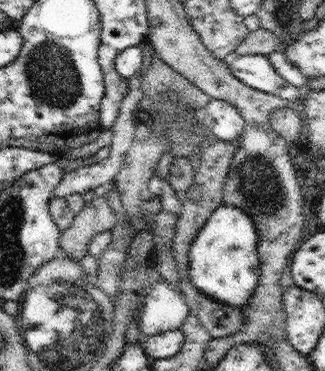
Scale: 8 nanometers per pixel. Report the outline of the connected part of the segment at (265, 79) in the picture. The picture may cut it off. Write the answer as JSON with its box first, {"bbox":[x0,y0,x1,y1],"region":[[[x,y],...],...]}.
{"bbox":[229,54,306,104],"region":[[[234,54],[229,58],[229,65],[232,75],[248,87],[280,96],[295,104],[299,104],[303,98],[306,87],[298,88],[286,81],[272,67],[268,55]]]}

